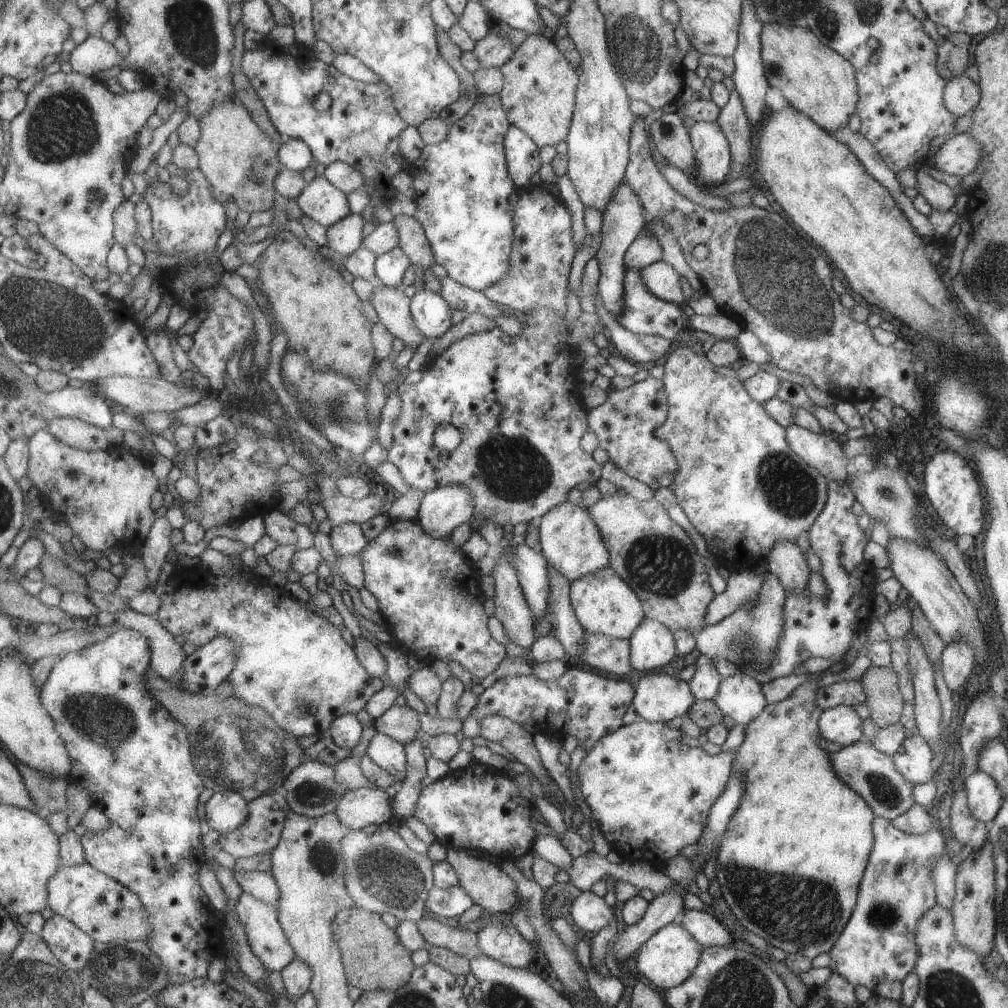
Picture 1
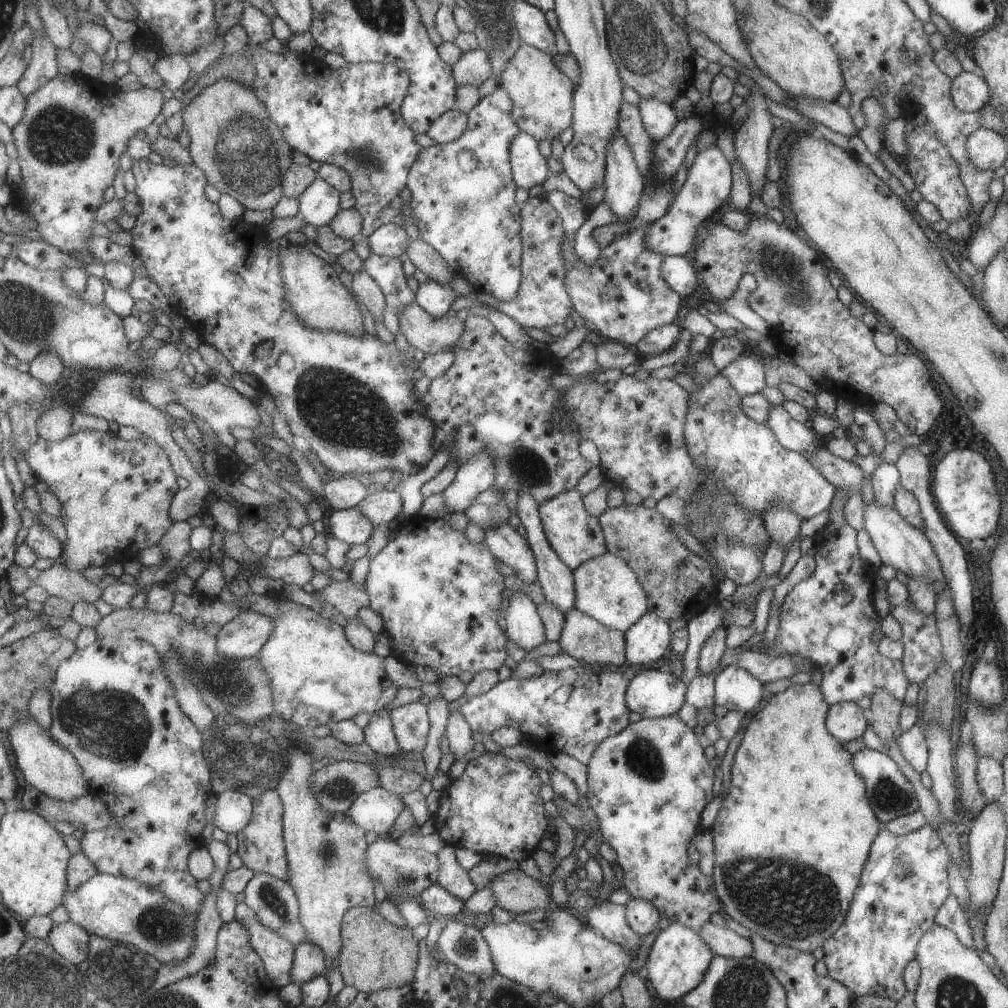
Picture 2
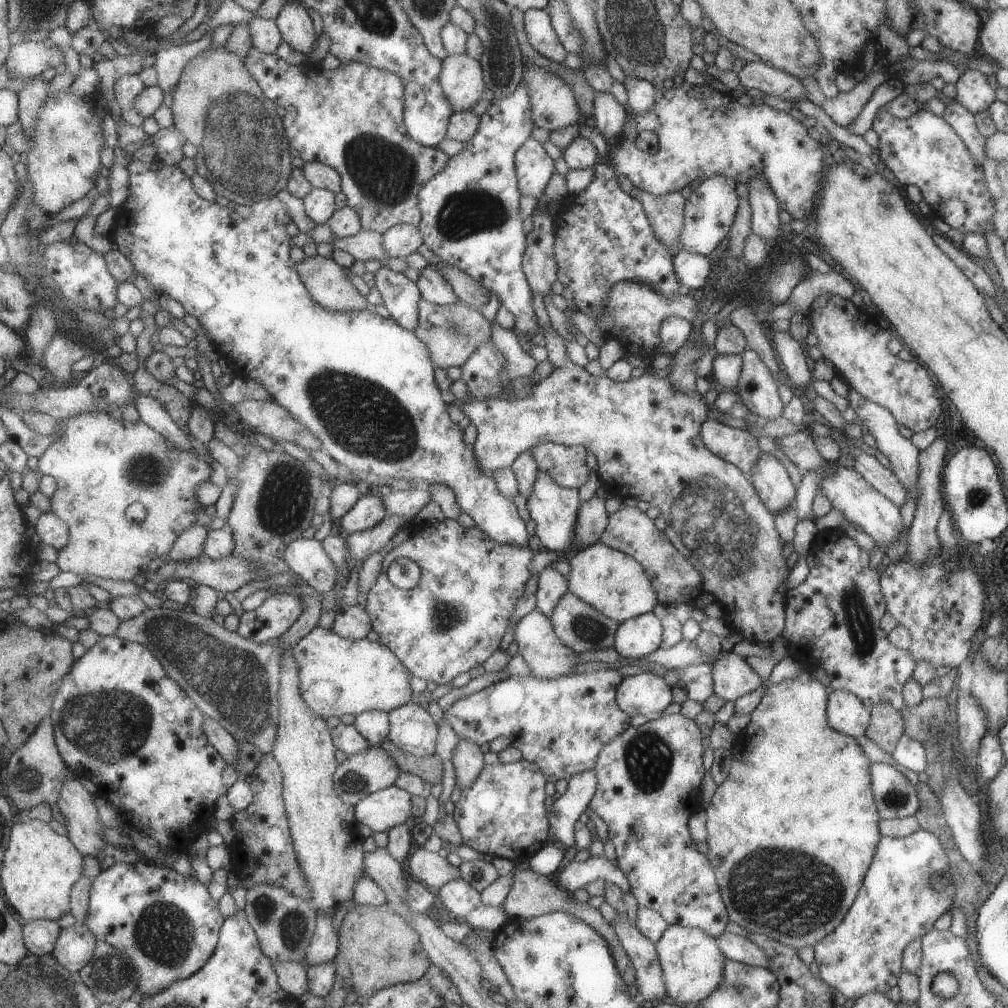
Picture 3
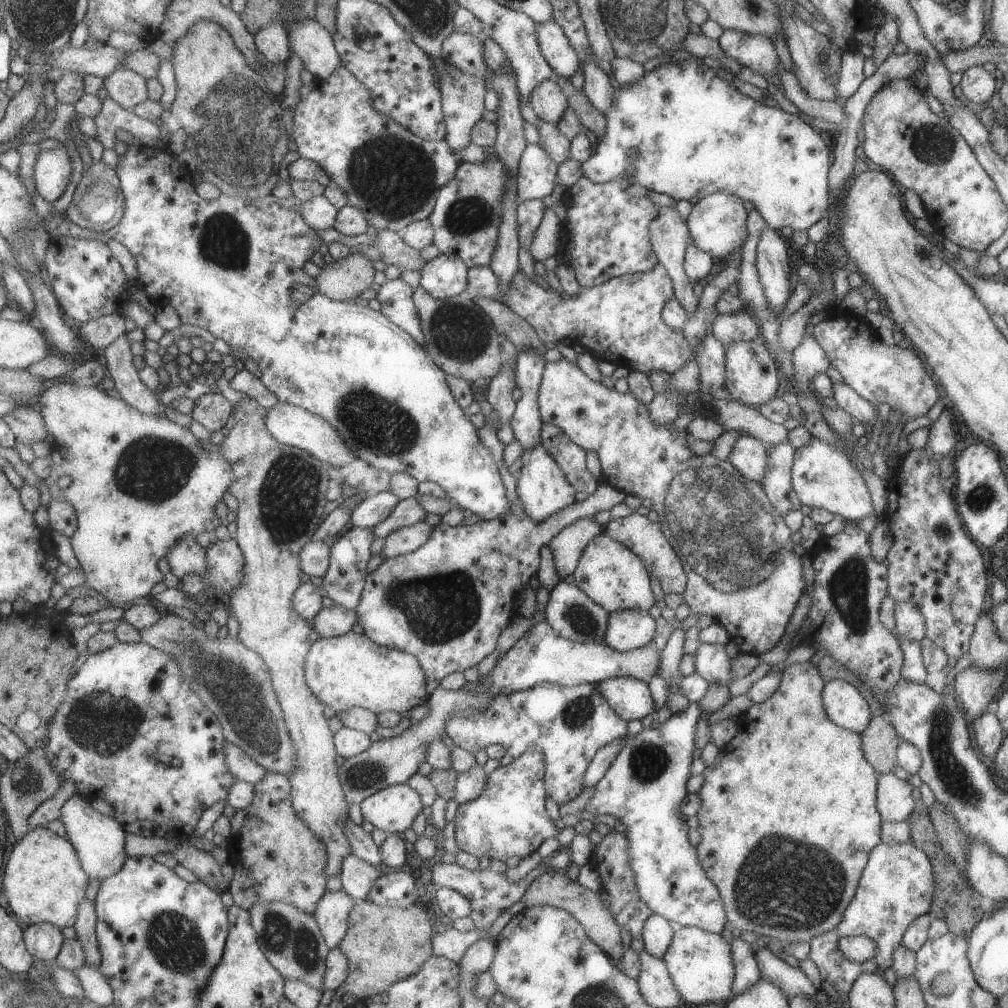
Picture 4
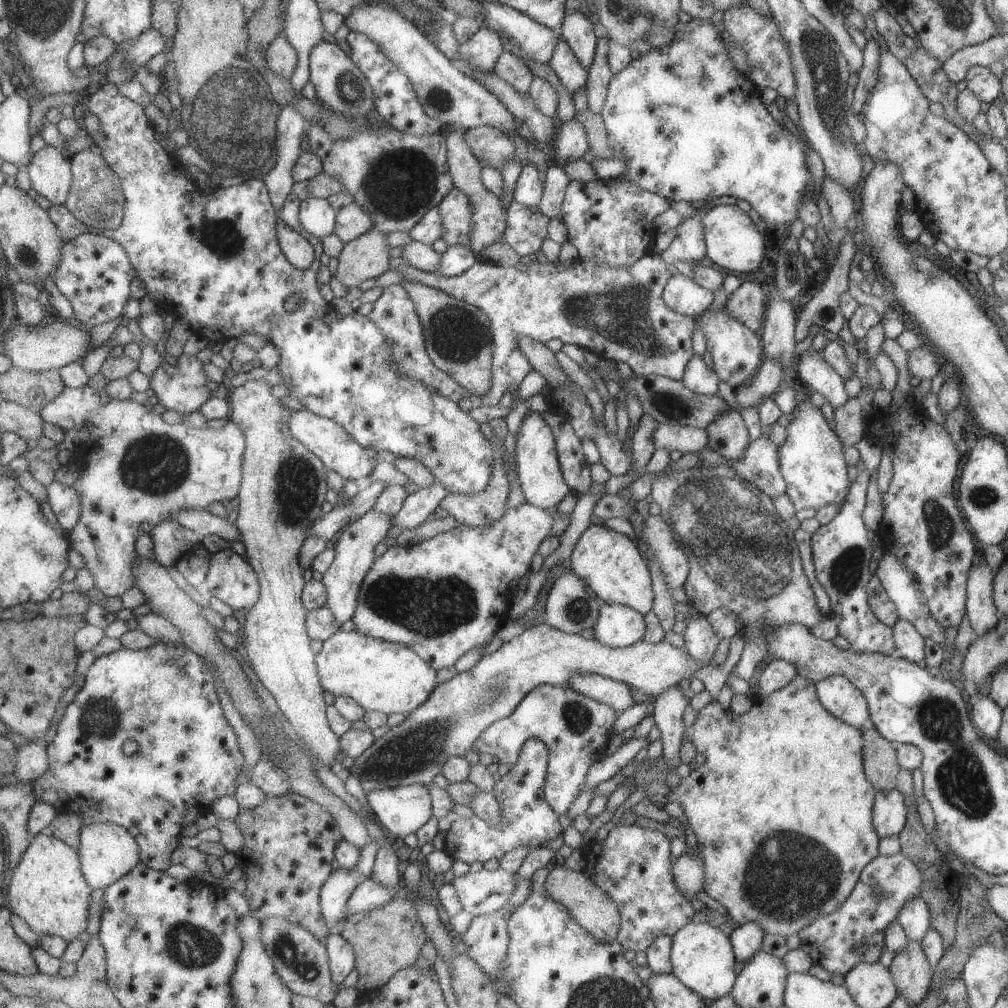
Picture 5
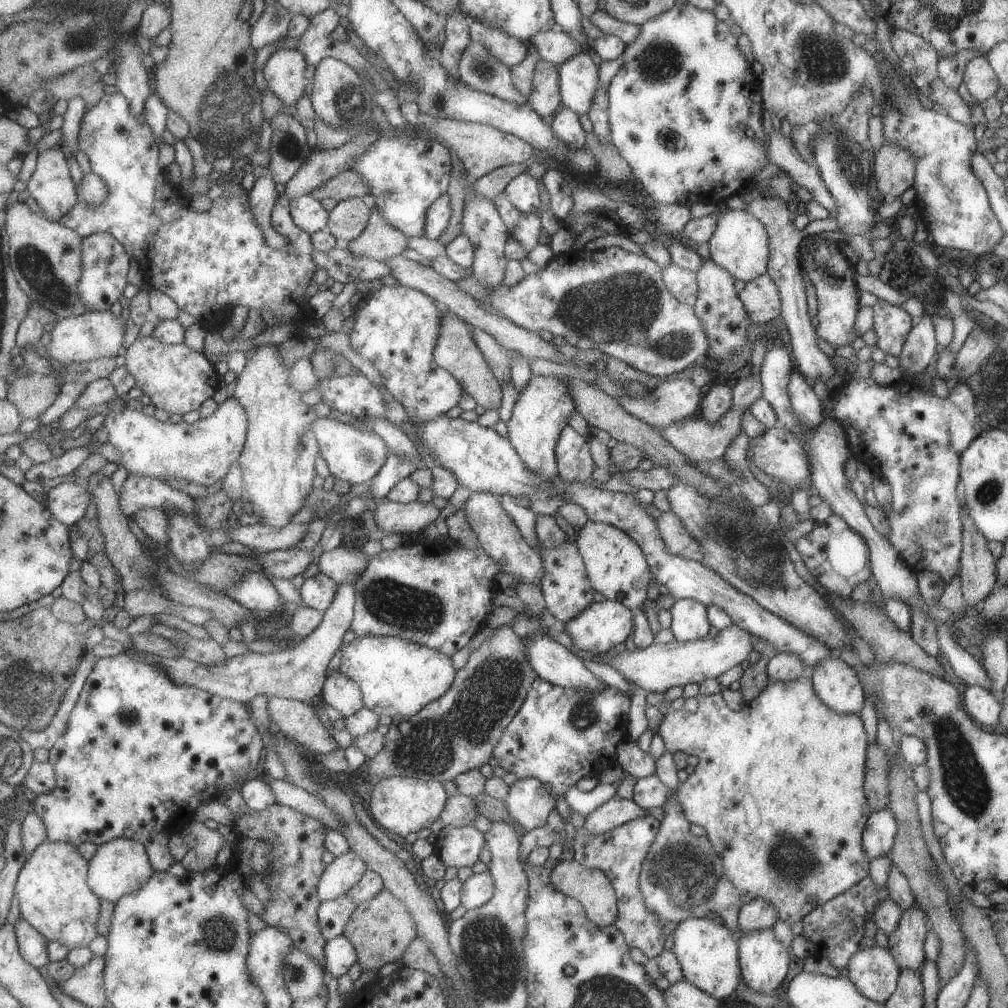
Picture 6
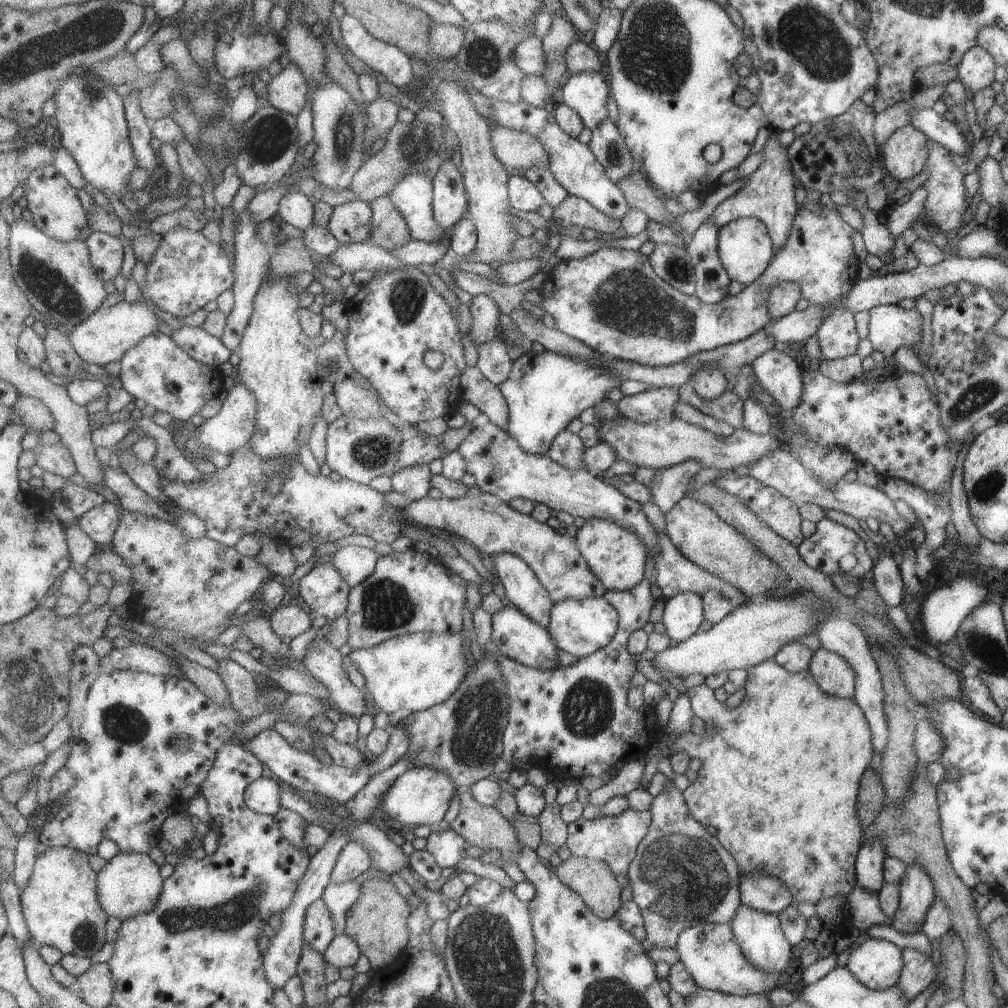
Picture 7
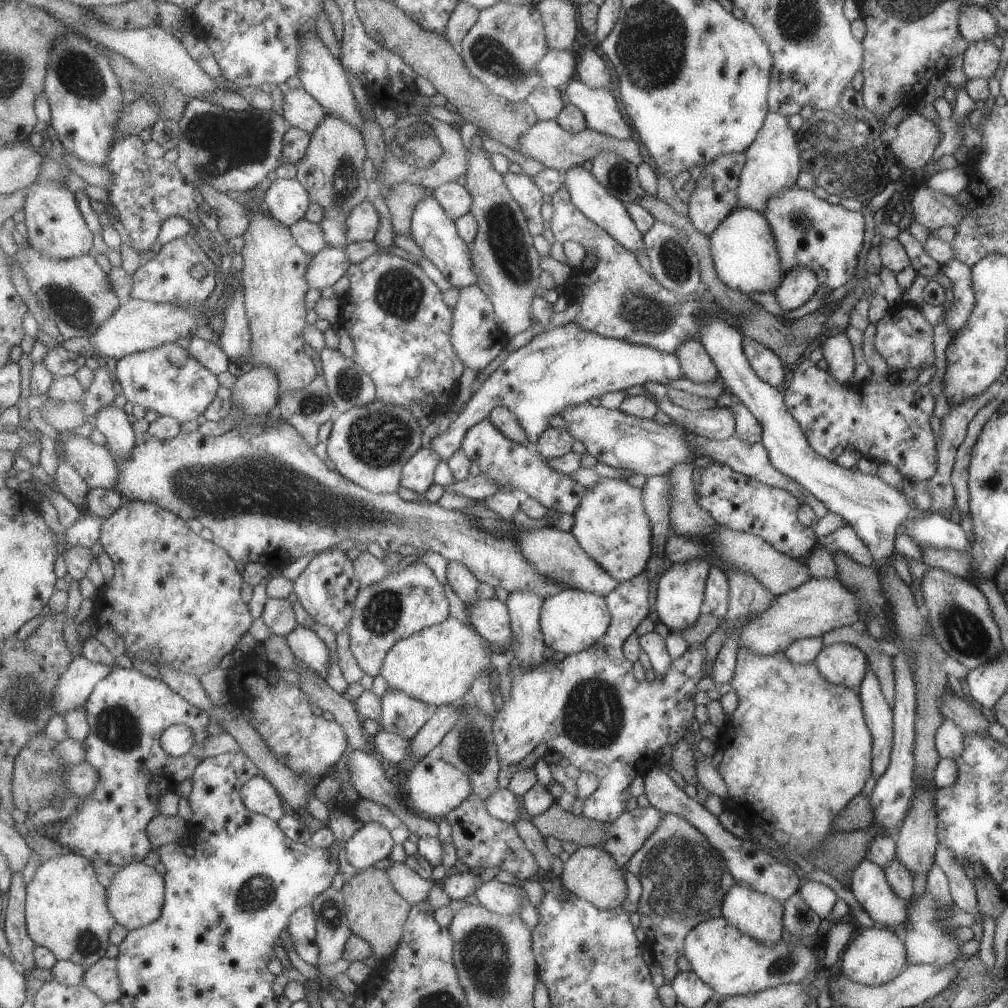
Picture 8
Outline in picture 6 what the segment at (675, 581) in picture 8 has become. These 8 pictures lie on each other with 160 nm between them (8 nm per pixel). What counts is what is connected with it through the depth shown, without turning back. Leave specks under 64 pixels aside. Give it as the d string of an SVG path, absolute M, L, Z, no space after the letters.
M675 599L669 608L671 630L677 642L693 642L707 638L709 621L706 618L706 606L693 599Z

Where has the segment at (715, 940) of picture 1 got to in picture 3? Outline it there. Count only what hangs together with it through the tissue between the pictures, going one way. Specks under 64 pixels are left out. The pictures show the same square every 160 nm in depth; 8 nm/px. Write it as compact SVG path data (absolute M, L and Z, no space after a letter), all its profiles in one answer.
M681 713L665 715L636 727L629 725L601 750L593 768L596 789L588 807L607 825L608 839L614 844L618 867L625 873L630 893L639 908L657 911L668 925L698 928L716 937L726 959L769 969L764 950L745 937L724 931L729 925L728 912L721 900L713 869L706 855L697 851L687 830L688 816L699 810L698 789L706 771L701 765L702 737L695 721Z

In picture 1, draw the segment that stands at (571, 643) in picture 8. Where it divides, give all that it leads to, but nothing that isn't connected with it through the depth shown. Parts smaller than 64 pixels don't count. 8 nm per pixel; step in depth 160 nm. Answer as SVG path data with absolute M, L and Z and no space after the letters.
M644 617L628 638L635 675L656 671L679 654L672 632L656 620Z

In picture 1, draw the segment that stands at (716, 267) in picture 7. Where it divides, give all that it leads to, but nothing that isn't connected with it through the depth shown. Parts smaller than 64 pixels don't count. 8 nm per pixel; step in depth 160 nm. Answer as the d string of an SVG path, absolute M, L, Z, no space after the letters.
M793 422L784 428L784 439L789 450L821 476L844 483L849 460L840 449L840 440L837 437L824 431L811 432Z

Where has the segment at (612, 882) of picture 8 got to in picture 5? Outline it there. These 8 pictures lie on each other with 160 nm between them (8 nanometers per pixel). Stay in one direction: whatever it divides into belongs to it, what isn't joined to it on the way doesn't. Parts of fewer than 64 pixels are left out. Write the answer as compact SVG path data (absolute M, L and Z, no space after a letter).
M564 865L556 866L548 876L546 889L556 901L568 906L577 922L598 941L611 943L616 938L617 931L620 930L620 919L615 902L582 870L575 872Z

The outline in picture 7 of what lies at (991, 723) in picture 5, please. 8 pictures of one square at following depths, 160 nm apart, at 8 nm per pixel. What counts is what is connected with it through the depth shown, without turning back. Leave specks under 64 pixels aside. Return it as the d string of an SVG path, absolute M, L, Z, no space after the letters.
M977 676L965 677L963 680L963 694L969 702L972 710L981 712L982 716L987 716L996 725L1001 724L1002 712L995 706L990 695L990 690L985 683Z

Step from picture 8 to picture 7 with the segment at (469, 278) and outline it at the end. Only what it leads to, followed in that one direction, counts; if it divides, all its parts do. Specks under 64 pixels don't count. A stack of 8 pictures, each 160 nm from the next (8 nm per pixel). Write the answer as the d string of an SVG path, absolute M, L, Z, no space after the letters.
M411 173L389 195L408 222L412 238L426 243L441 243L448 234L434 215L434 182L429 175Z

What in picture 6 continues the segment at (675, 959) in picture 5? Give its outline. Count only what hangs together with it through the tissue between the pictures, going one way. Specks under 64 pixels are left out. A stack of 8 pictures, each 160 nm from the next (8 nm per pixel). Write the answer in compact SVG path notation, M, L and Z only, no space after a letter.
M687 919L673 929L671 950L682 968L684 980L718 1001L734 997L742 980L738 963L738 946L733 933L712 919Z

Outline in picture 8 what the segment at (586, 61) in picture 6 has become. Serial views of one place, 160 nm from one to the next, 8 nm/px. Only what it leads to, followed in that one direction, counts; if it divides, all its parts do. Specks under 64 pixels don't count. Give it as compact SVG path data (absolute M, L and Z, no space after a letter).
M573 79L565 90L568 102L582 112L586 128L616 139L631 139L631 128L623 120L617 100L603 89L590 89L579 79Z

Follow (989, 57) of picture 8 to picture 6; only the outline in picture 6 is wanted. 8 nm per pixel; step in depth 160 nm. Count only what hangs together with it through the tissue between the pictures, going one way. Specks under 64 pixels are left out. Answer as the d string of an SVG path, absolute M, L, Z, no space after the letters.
M983 55L972 58L965 65L962 82L978 104L994 95L1000 85L994 70Z

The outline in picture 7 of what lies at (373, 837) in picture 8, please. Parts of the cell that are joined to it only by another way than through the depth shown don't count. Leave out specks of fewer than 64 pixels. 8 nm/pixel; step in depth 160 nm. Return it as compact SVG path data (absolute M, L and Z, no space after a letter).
M349 841L338 858L332 874L332 882L348 883L371 868L373 868L372 856L368 848L357 841Z

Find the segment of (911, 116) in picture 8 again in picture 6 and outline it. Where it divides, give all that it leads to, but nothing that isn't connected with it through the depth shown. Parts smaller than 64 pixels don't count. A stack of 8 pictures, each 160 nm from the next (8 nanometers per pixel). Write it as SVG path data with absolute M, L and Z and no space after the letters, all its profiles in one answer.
M884 144L874 152L872 178L882 201L890 201L912 188L915 165L905 148Z

